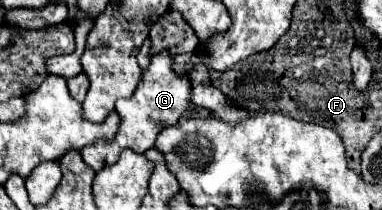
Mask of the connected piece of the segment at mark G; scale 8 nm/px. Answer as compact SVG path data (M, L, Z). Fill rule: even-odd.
M158 53L152 57L150 65L142 71L142 79L130 99L118 99L116 101L116 113L120 117L120 129L112 141L96 141L90 147L84 147L82 159L88 167L94 171L100 171L102 167L116 163L122 149L132 149L136 153L146 153L154 147L154 141L158 133L164 127L172 127L178 123L178 119L184 115L184 111L190 105L190 81L186 77L178 77L172 71L172 57L170 53Z

